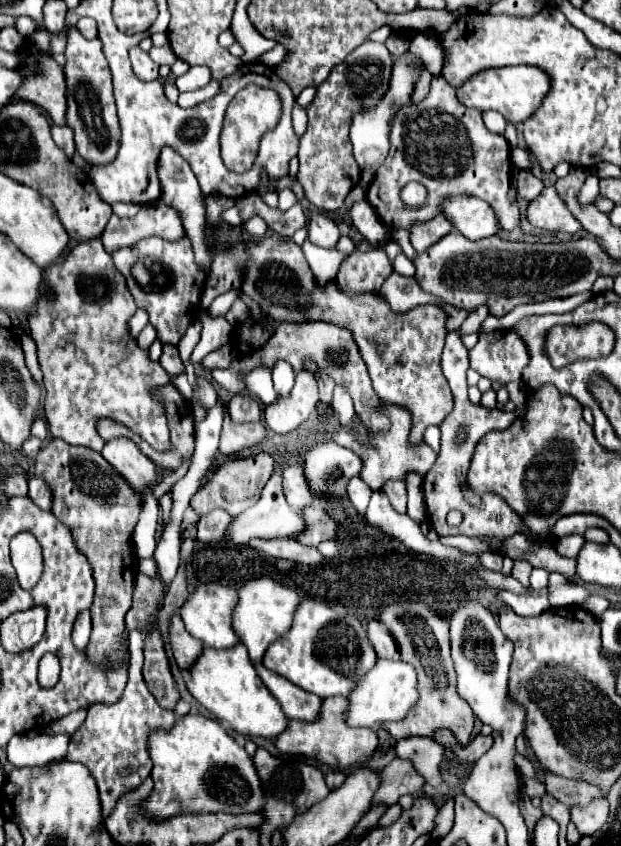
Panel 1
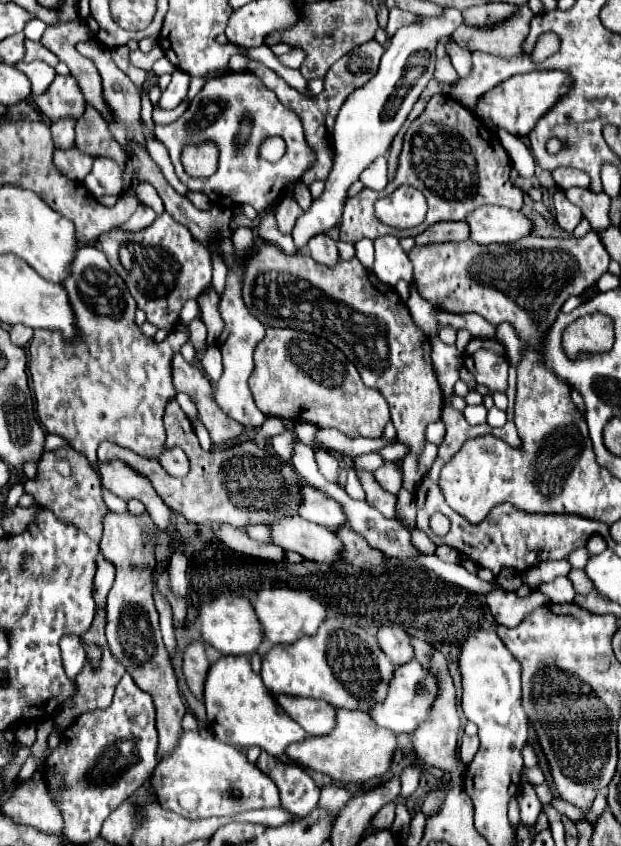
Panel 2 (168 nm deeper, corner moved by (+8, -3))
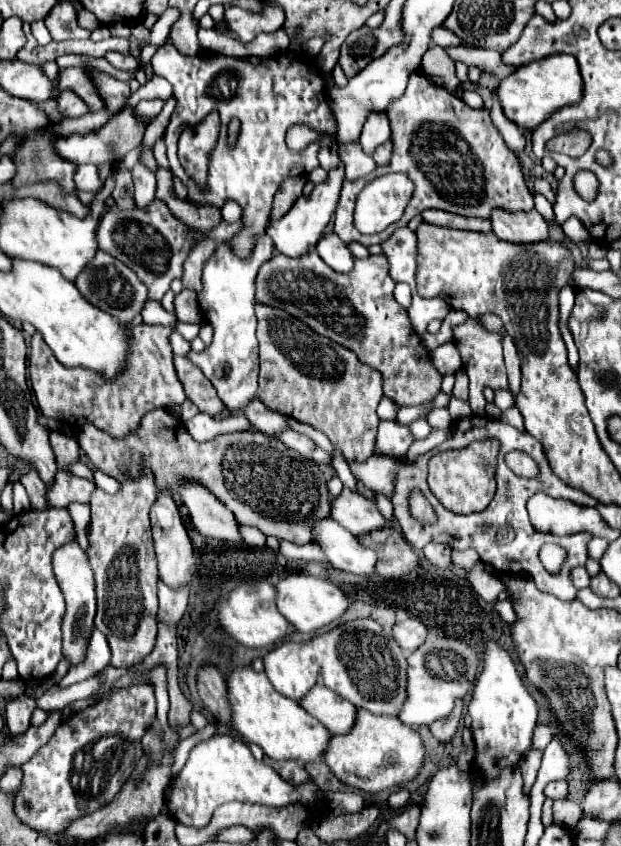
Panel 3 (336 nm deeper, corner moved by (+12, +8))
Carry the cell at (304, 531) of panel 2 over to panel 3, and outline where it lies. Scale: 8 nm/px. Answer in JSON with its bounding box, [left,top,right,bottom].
[312,518,376,574]

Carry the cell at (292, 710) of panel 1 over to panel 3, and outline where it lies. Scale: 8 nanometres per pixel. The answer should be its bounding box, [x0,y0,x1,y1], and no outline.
[300,684,356,734]

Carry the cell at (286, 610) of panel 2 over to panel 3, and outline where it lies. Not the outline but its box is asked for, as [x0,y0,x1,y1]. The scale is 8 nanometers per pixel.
[276,574,350,632]

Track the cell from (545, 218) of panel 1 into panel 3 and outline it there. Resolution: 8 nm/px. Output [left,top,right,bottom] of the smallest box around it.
[562,216,590,244]

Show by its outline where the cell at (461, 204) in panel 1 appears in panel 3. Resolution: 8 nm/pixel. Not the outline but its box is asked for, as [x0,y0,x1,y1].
[490,208,548,242]

